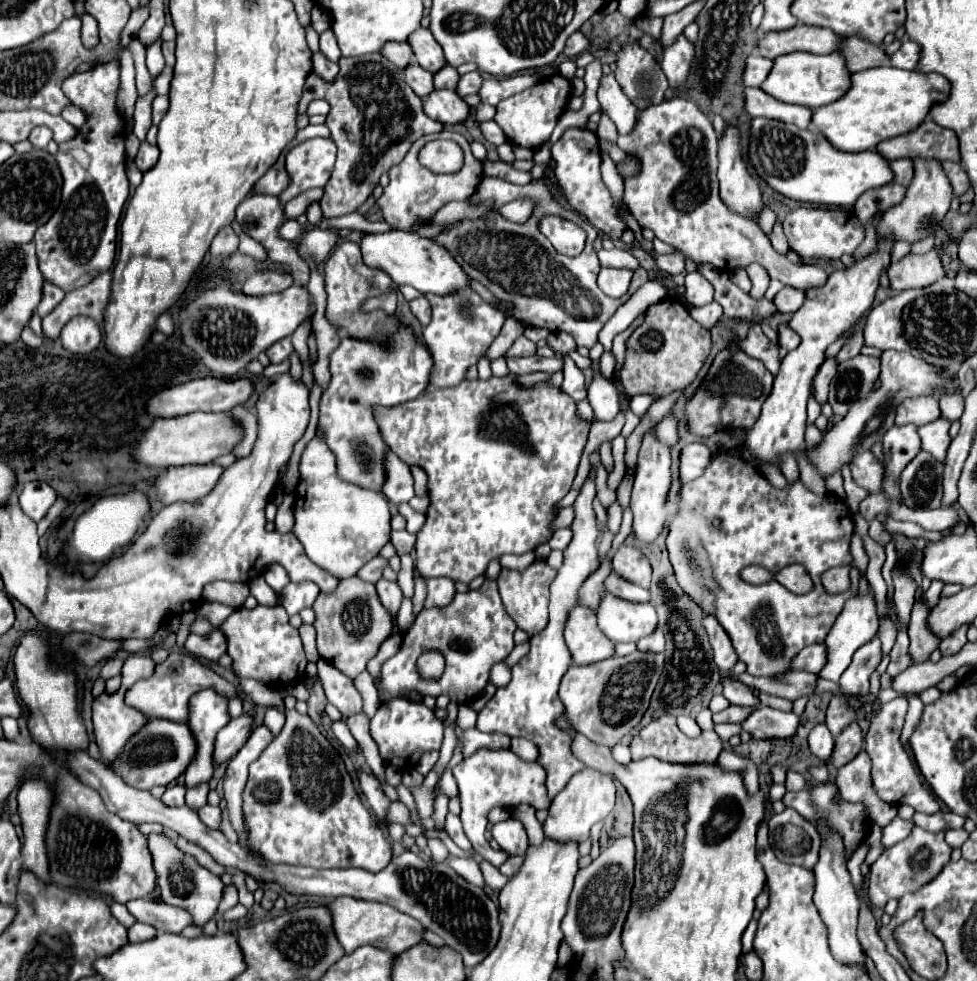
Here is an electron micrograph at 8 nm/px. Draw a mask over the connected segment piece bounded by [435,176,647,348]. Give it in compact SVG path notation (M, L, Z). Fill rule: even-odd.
M483 176L481 184L477 186L477 190L467 202L483 204L489 200L493 202L493 206L483 218L479 220L465 218L465 220L447 224L445 230L435 236L435 242L445 246L451 252L455 262L463 268L463 272L469 278L473 280L477 278L477 282L487 284L487 288L493 292L493 296L497 296L497 300L511 304L513 308L513 312L509 312L511 318L527 326L549 328L551 332L571 332L573 338L577 340L577 346L591 348L597 342L599 330L615 314L615 310L623 302L627 302L629 296L641 284L647 282L647 272L643 268L635 270L629 292L625 296L621 298L605 296L597 286L599 260L593 250L593 240L597 238L597 230L581 214L563 208L543 180L531 180L525 186L517 186L503 178ZM519 198L529 198L535 202L533 214L525 224L513 224L499 214L501 206ZM545 214L567 216L587 232L587 244L579 256L567 258L559 254L551 246L551 242L539 232L537 222ZM557 296L559 296L559 302L557 302Z

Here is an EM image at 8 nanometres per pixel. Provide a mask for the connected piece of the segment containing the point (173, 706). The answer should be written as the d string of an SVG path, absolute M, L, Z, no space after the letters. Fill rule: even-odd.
M171 652L165 662L155 666L153 676L149 676L145 680L139 680L137 684L133 684L125 692L125 704L129 704L131 708L139 708L139 712L143 712L149 718L167 718L167 720L173 720L173 722L185 722L189 698L195 692L199 692L203 688L209 688L209 686L215 688L219 694L223 694L227 698L233 698L233 696L239 694L237 686L233 686L231 682L227 682L225 678L215 674L211 668L203 666L191 654Z

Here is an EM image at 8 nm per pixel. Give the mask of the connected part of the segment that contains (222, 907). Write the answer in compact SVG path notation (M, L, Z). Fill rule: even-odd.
M229 886L229 888L225 890L225 894L223 894L221 904L219 904L219 916L223 916L227 910L231 910L237 902L239 902L239 900L237 900L237 888L235 888L235 886Z

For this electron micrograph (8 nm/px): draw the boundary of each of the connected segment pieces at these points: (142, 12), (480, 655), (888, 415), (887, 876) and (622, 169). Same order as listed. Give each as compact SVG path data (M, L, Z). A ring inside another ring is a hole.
M147 5L138 11L132 11L131 16L121 33L121 46L127 47L131 40L138 34L140 28L149 17L150 7Z
M485 580L485 584L477 590L469 590L463 594L457 592L453 602L445 608L421 610L411 630L403 636L399 652L381 666L381 672L375 678L379 702L387 704L389 700L401 698L411 690L435 698L447 694L453 702L461 702L461 704L471 702L485 688L491 668L513 650L515 630L517 624L505 612L495 580ZM429 648L441 650L447 660L445 672L439 680L421 680L417 674L415 662L421 656L421 652Z
M885 350L881 354L881 388L869 392L865 398L857 400L849 408L849 412L833 426L829 426L823 432L823 440L807 450L807 460L817 468L817 472L825 478L831 476L833 472L839 472L845 466L849 466L855 458L855 454L861 454L863 450L869 450L875 442L883 438L883 434L893 426L893 416L895 408L901 400L907 396L921 396L927 394L925 386L929 386L929 396L933 394L933 386L937 384L937 368L931 364L925 364L923 360L907 354L907 352L895 352L895 350ZM923 386L923 390L919 388Z
M915 824L905 840L883 850L883 854L871 864L869 886L867 886L869 906L883 908L891 898L899 900L909 892L917 892L917 888L929 884L929 880L933 880L941 872L941 868L949 862L949 856L951 848L947 846L943 834L931 834Z
M627 154L625 160L621 160L621 162L617 164L617 170L619 170L621 178L625 180L625 178L629 178L629 176L635 176L637 170L641 170L639 166L641 166L641 164L637 164L637 158L633 158L633 154Z

